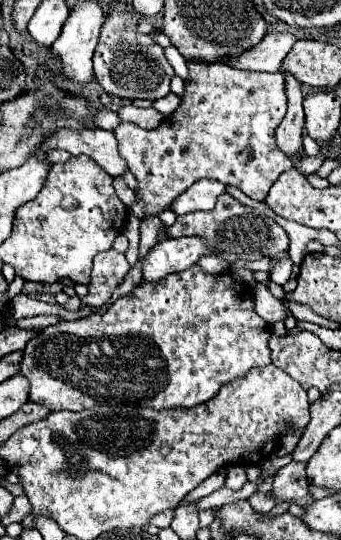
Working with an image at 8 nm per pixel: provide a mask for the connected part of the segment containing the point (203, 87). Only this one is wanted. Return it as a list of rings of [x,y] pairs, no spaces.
[[[189,62],[191,80],[185,84],[185,94],[181,98],[179,108],[167,116],[159,128],[143,130],[135,124],[121,122],[115,128],[115,136],[119,140],[119,152],[127,160],[131,174],[139,180],[139,198],[131,206],[131,212],[139,218],[143,214],[157,216],[165,210],[171,200],[183,194],[193,182],[201,178],[211,178],[221,184],[231,184],[241,188],[249,198],[263,202],[267,198],[269,188],[275,180],[293,167],[291,159],[277,150],[275,144],[275,126],[285,116],[287,96],[285,96],[285,80],[283,72],[267,74],[267,72],[243,72],[229,68],[227,64],[193,64]]]

